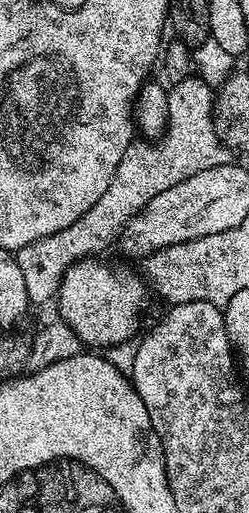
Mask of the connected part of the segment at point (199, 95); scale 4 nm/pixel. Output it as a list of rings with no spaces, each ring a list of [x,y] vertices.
[[[197,76],[173,83],[168,90],[167,126],[162,137],[131,142],[104,196],[100,196],[100,200],[96,200],[96,204],[92,204],[76,224],[68,224],[68,228],[16,252],[20,273],[24,275],[24,288],[28,288],[28,296],[35,307],[55,301],[58,284],[69,266],[93,259],[113,242],[115,245],[122,227],[142,212],[152,196],[160,196],[160,192],[188,180],[188,176],[196,176],[196,172],[231,165],[232,151],[222,141],[214,125],[215,97],[212,87]]]

